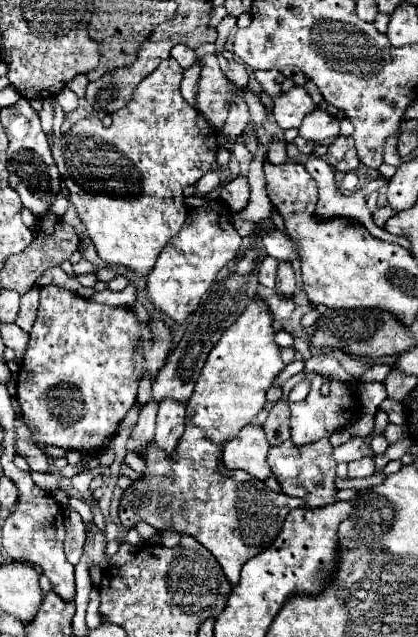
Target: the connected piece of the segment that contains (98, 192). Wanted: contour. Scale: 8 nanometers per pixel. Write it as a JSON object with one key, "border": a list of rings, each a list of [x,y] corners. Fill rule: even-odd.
{"border":[[[173,58],[163,60],[155,68],[155,72],[151,72],[135,88],[131,102],[119,112],[111,114],[113,124],[109,128],[105,128],[99,118],[87,116],[73,124],[69,134],[57,136],[51,128],[53,108],[49,100],[43,100],[43,110],[39,114],[41,126],[47,130],[45,134],[49,138],[55,164],[59,168],[61,178],[65,180],[69,200],[77,208],[77,214],[85,226],[87,236],[95,244],[97,254],[107,264],[121,264],[137,274],[149,274],[155,266],[159,252],[173,236],[179,234],[187,216],[187,208],[183,204],[183,188],[195,184],[209,170],[217,170],[221,174],[221,182],[231,180],[229,166],[217,164],[217,134],[213,126],[209,126],[207,118],[183,100],[179,92],[181,80],[183,68],[177,66]]]}

